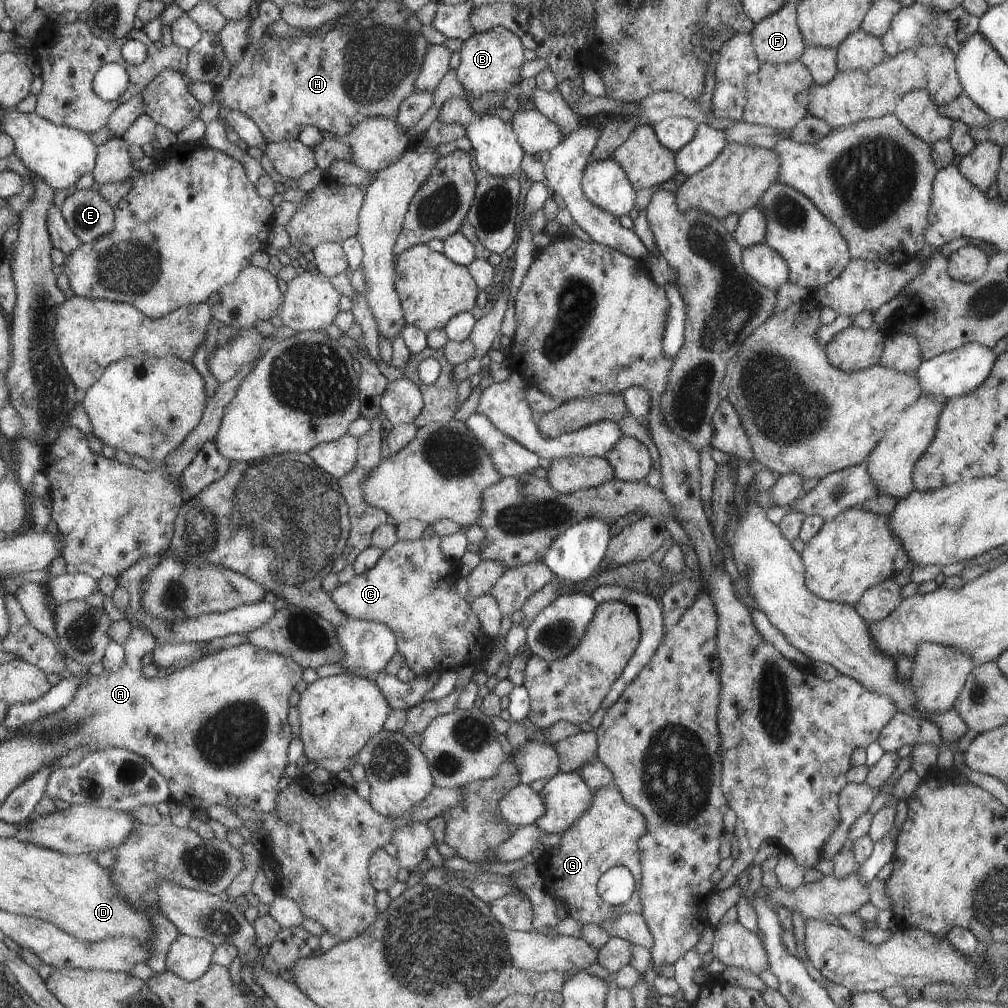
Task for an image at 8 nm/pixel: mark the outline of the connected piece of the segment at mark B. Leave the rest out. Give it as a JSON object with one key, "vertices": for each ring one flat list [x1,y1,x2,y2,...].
{"vertices":[[497,26,486,32,474,33,463,42,459,52,461,62,456,69,458,80,476,98,486,93,508,93,521,80,524,66,524,48,520,37,506,27]]}

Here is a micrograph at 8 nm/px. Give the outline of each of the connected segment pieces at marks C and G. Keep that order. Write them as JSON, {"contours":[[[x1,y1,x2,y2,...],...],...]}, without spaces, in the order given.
{"contours":[[[436,533,430,536,420,537,413,541,397,540,388,550,385,550,380,557,380,560,370,569,363,573,357,573,348,582,338,585,331,593,333,594,334,602,340,607,341,611,353,619,361,621,374,621,377,623,389,626,394,634,397,635,398,650,404,656,408,668,414,671,414,674,419,677,426,676,428,673,438,673,449,670,456,670,457,667,470,664,472,662,485,663,492,654,494,654,495,638,487,636,486,631,482,630,482,621,474,614,473,606,470,603,470,598,466,598,467,590,463,582,462,568,463,565,458,560,452,561,445,557,445,551,442,550,442,537]],[[616,786,599,788,593,793,593,804,562,834,560,847,548,847,542,856,550,874,550,894,562,903,565,902,569,915,582,924,605,921,608,917,620,917,624,913,638,913,644,909,640,891,626,904,614,906,606,904,597,891,600,876,609,868,623,866,636,878,641,878,642,867,638,850,638,839,648,830,648,820,641,810,630,806]]]}

